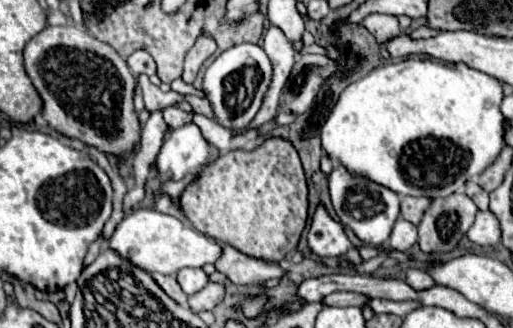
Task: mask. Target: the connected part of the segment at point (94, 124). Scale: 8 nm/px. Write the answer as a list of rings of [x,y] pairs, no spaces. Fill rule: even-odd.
[[[73,25],[45,27],[25,47],[25,69],[43,99],[43,117],[57,133],[117,159],[133,155],[141,139],[141,123],[133,107],[137,81],[111,45]]]

